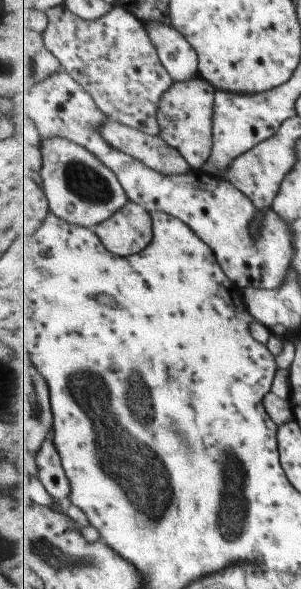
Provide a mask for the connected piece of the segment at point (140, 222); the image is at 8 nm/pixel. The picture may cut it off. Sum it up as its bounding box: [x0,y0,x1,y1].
[92,202,154,257]

